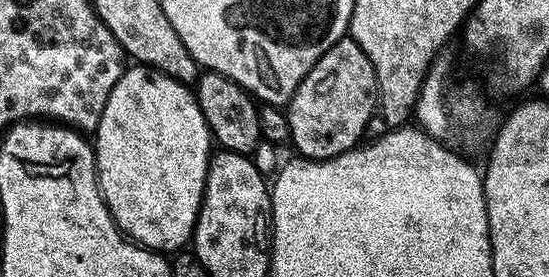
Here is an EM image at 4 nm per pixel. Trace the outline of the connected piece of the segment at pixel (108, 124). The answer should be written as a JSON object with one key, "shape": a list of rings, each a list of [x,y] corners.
{"shape":[[[145,67],[127,68],[126,76],[116,83],[116,91],[112,91],[112,99],[108,99],[108,107],[102,116],[100,127],[96,131],[96,164],[98,167],[98,186],[102,188],[102,198],[106,201],[106,206],[110,208],[110,213],[114,216],[114,222],[129,240],[139,244],[144,249],[151,251],[182,251],[191,244],[194,228],[198,222],[198,216],[202,210],[202,200],[206,190],[206,180],[210,170],[210,158],[212,156],[212,136],[209,123],[198,104],[197,96],[187,86],[182,85],[176,79],[172,79],[166,73],[160,73],[156,69]]]}

